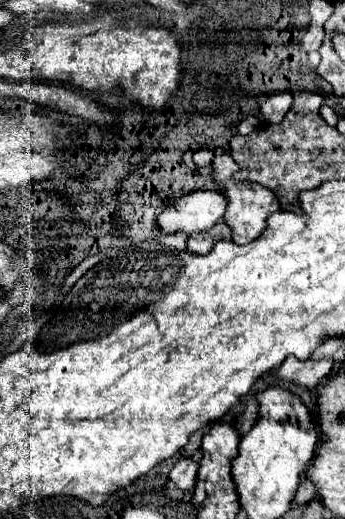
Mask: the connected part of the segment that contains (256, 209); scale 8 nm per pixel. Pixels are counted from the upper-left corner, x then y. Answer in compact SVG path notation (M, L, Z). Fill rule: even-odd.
M221 154L213 158L213 178L215 184L221 188L221 192L227 196L229 206L225 212L225 222L233 232L233 242L243 246L249 244L251 240L255 240L267 226L267 218L269 212L277 212L281 208L277 196L273 196L273 192L269 192L269 188L261 186L261 184L251 184L251 182L235 182L233 174L237 172L237 164L233 162L233 158L229 154Z

